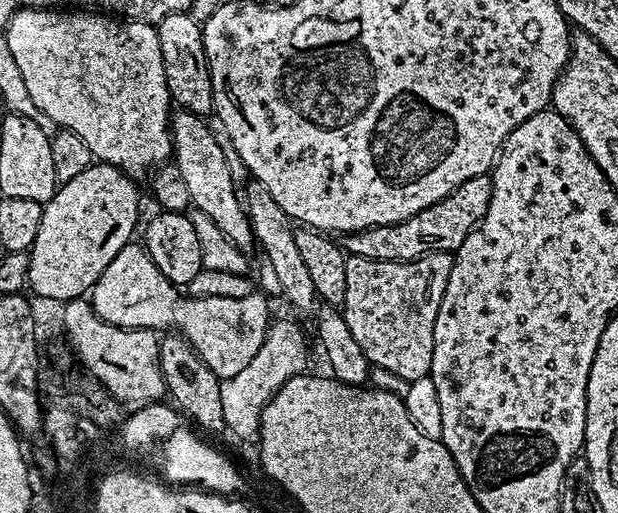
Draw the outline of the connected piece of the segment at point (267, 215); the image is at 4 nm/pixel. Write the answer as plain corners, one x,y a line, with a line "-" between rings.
249,180
245,190
243,186
243,205
245,213
249,216
249,223
253,229
253,237
256,245
261,245
261,254
267,260
271,260
275,267
276,278
280,281
282,288
281,298
289,301
297,310
312,311
315,306
317,293
315,284
311,284
311,272
303,265
303,259
299,256
299,248
295,248
295,226
288,216
275,204
271,192
263,188
256,180

